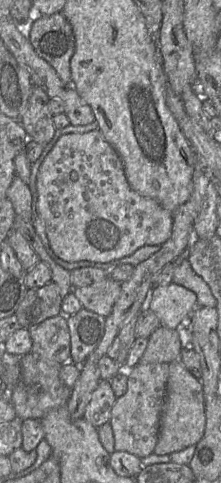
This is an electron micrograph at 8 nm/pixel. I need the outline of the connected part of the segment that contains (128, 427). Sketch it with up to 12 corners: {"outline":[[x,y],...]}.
{"outline":[[169,363],[127,369],[111,410],[116,451],[154,452]]}

